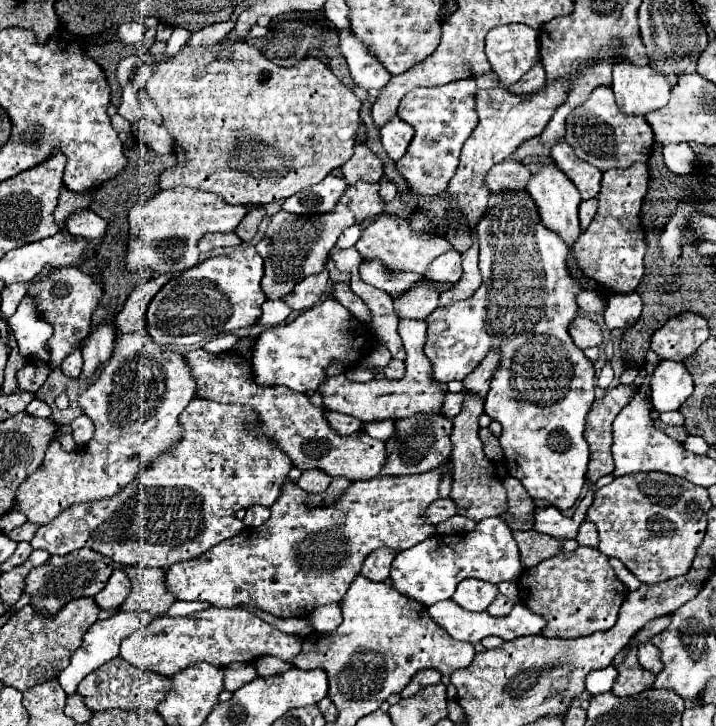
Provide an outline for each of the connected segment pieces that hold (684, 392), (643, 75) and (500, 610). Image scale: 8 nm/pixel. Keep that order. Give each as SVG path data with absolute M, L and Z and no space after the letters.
M662 360L650 376L650 398L658 412L678 410L692 390L692 376L682 362Z
M628 60L614 62L612 90L616 104L628 114L648 114L670 100L670 82L650 66L634 66Z
M498 594L498 596L494 598L494 602L492 602L492 606L488 608L488 612L490 612L490 614L508 614L508 612L512 610L512 606L514 606L514 602L512 602L508 596Z

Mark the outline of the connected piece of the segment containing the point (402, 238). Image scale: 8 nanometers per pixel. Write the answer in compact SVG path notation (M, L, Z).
M382 214L382 216L376 216L376 220L366 226L360 240L356 242L356 250L360 252L360 256L364 260L380 260L392 272L410 270L410 272L426 274L430 262L434 258L438 258L442 252L452 250L452 244L442 236L422 236L422 238L418 238L418 234L410 232L408 220Z

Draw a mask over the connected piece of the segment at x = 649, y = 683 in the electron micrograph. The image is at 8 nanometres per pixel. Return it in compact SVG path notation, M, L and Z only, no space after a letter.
M632 648L626 654L626 658L616 666L618 678L614 680L614 686L612 686L612 694L614 696L632 696L632 694L650 690L654 686L656 674L644 670L640 666L636 654L638 654L636 648Z

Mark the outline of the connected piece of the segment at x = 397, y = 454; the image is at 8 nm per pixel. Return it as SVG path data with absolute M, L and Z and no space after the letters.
M416 414L406 420L398 420L394 426L394 434L386 442L386 464L380 470L380 476L406 476L438 468L450 458L450 432L452 420L440 414Z

